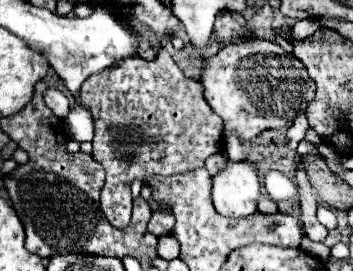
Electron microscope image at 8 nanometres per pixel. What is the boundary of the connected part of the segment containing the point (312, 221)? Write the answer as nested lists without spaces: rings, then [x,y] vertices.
[[[307,196],[303,202],[301,202],[301,216],[299,216],[301,224],[303,224],[303,230],[305,230],[305,236],[315,240],[315,242],[323,242],[325,236],[327,236],[327,228],[323,224],[319,224],[317,216],[315,216],[315,204],[311,200],[311,196]]]

